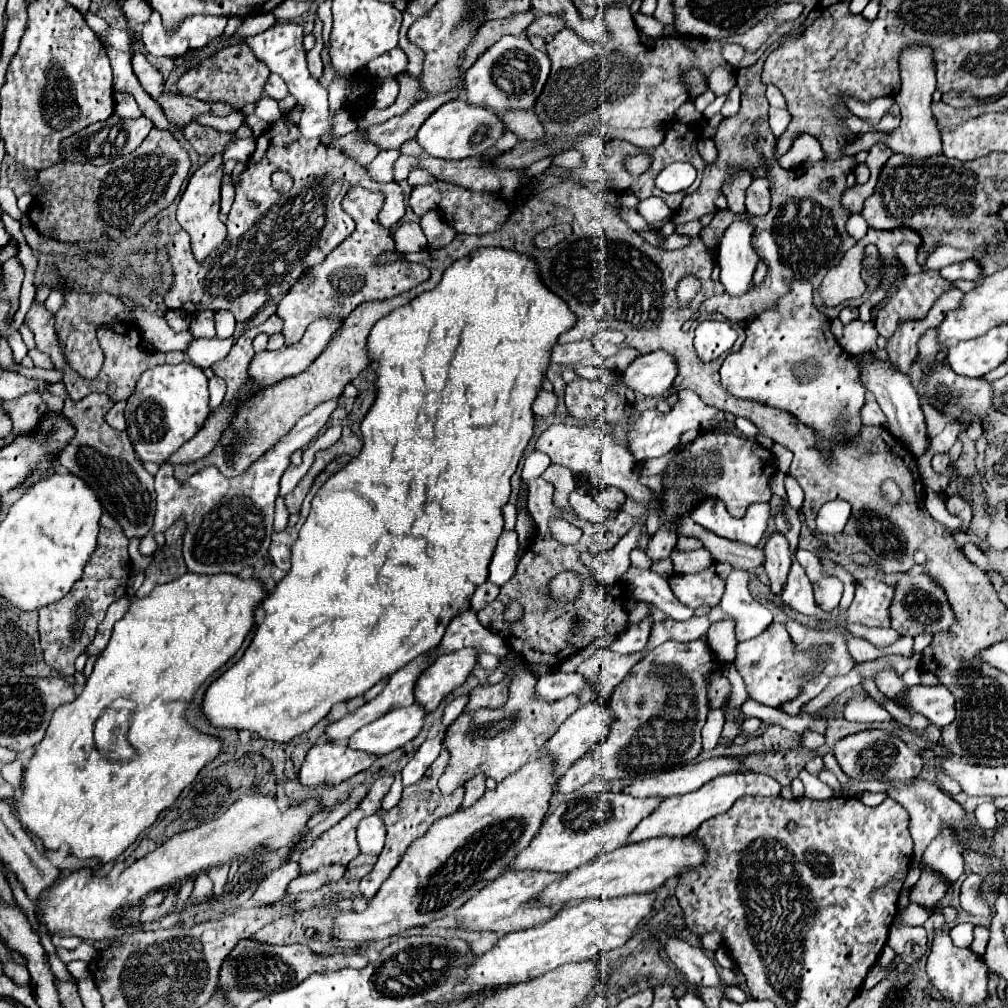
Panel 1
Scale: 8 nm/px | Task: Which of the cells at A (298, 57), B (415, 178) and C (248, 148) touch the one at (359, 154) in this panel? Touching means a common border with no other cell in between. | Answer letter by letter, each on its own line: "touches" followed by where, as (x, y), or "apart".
A: touches (346, 134)
B: apart
C: apart

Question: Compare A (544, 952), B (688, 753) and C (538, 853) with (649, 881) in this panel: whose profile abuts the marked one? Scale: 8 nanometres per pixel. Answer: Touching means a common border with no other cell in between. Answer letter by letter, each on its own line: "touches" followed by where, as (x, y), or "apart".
A: touches (609, 898)
B: apart
C: touches (595, 857)

